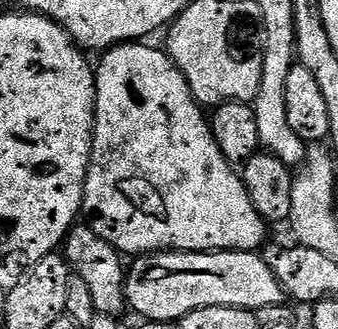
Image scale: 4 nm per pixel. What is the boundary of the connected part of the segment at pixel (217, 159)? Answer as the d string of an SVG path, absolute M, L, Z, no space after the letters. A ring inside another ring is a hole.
M147 42L117 44L102 53L103 61L97 64L95 73L95 133L91 143L91 161L87 167L87 181L83 191L83 210L86 224L105 242L109 242L120 254L150 254L152 252L254 252L264 247L263 239L267 236L269 225L262 216L253 210L253 202L249 198L247 188L243 185L243 177L221 154L221 146L217 146L217 138L213 138L211 125L204 109L195 100L189 90L189 82L185 82L185 74L171 61L166 51L150 48Z

